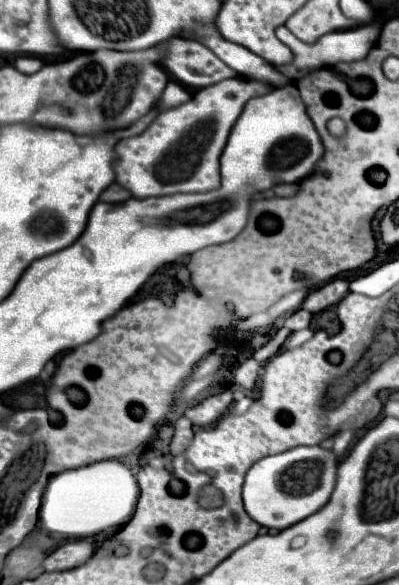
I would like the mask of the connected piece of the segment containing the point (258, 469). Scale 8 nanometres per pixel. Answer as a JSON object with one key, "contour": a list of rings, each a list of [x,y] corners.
{"contour":[[[320,445],[294,447],[290,451],[264,457],[246,473],[242,493],[244,509],[256,523],[266,529],[288,529],[328,503],[336,483],[336,469],[338,457]]]}

